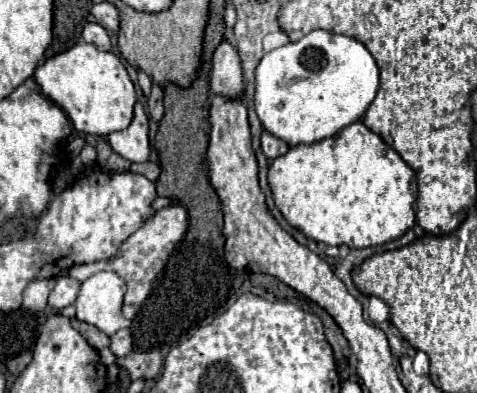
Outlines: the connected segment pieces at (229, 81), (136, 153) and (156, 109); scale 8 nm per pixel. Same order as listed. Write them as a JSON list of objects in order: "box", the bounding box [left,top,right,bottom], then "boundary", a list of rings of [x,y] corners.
[{"box":[210,40,244,98],"boundary":[[[222,40],[212,54],[210,88],[214,94],[226,96],[226,98],[236,98],[236,96],[242,96],[244,92],[240,56],[228,40]]]},{"box":[108,102,150,162],"boundary":[[[136,102],[134,118],[126,130],[108,134],[108,142],[116,154],[130,162],[146,162],[150,156],[150,142],[148,142],[148,114],[144,112],[142,104]]]},{"box":[148,86,164,122],"boundary":[[[152,86],[152,94],[150,94],[150,98],[148,98],[148,112],[150,112],[150,116],[156,120],[156,122],[160,122],[162,120],[162,114],[164,114],[164,106],[162,106],[162,88],[160,86]]]}]

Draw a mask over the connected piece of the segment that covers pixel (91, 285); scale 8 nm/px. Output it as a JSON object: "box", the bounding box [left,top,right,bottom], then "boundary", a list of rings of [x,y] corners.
{"box":[76,272,130,336],"boundary":[[[96,272],[92,274],[86,282],[82,282],[78,298],[76,298],[76,318],[82,322],[88,322],[96,328],[100,328],[102,332],[106,332],[108,336],[112,336],[114,332],[118,332],[120,328],[128,328],[130,320],[126,320],[122,316],[122,298],[124,298],[126,286],[124,280],[116,274],[116,272]]]}

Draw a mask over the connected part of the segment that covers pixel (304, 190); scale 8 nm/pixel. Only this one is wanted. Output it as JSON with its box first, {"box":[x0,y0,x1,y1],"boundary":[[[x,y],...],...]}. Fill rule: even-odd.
{"box":[268,122,416,246],"boundary":[[[362,122],[316,144],[290,148],[270,164],[268,186],[286,222],[326,246],[380,246],[400,238],[416,222],[416,172]]]}

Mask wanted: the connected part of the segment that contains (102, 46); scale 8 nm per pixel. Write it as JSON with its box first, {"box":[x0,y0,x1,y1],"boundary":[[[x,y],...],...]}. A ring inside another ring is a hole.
{"box":[82,24,110,50],"boundary":[[[86,24],[82,30],[82,40],[94,44],[98,50],[110,50],[108,32],[100,24]]]}

